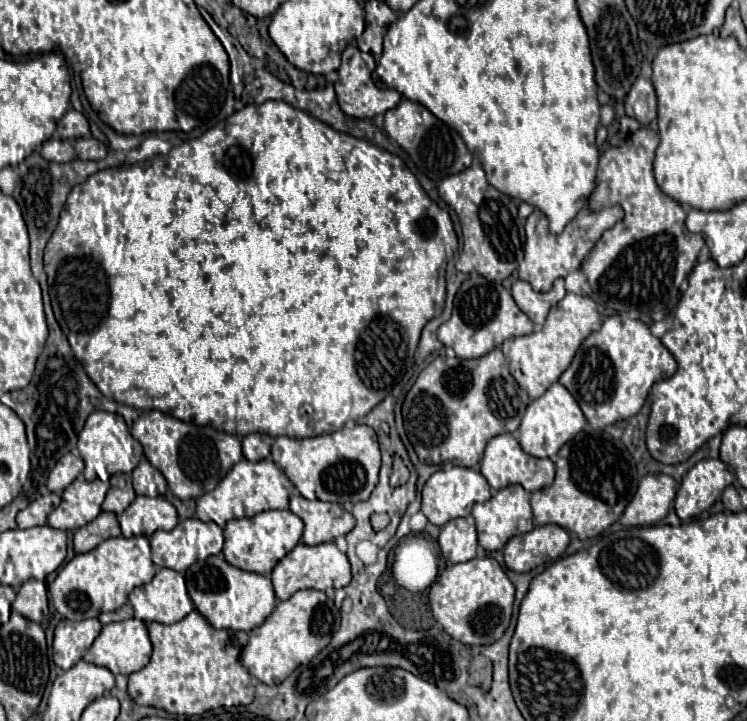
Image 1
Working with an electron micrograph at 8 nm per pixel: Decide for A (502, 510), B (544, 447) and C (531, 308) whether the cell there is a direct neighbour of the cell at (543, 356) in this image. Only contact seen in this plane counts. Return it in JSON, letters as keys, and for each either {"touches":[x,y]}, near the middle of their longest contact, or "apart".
{"A":"apart","B":{"touches":[544,392]},"C":{"touches":[549,310]}}

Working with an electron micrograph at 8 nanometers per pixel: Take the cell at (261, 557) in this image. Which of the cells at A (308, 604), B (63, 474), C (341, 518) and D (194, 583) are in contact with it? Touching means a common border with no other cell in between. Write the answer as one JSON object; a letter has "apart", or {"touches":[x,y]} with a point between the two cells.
{"A":"apart","B":"apart","C":{"touches":[300,519]},"D":{"touches":[243,569]}}

